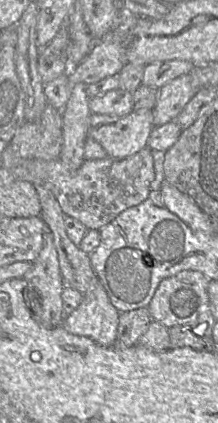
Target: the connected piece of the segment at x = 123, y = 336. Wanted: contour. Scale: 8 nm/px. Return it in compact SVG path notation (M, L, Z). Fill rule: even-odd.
M148 307L120 313L116 345L131 347L138 344L152 320Z

